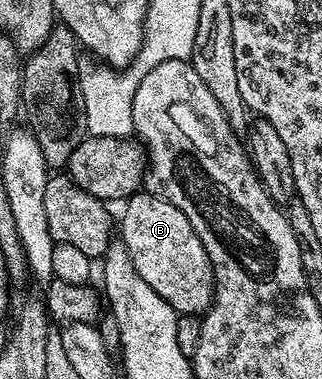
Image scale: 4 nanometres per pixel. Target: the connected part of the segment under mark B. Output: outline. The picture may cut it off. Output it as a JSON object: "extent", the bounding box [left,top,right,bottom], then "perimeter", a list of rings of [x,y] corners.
{"extent":[119,192,215,315],"perimeter":[[[138,192],[130,198],[124,199],[125,211],[121,214],[121,222],[119,218],[120,241],[124,242],[139,276],[143,276],[143,280],[147,280],[147,284],[151,284],[151,288],[155,288],[155,292],[159,292],[159,296],[163,296],[163,300],[167,300],[167,304],[171,304],[171,308],[176,310],[178,315],[204,315],[213,304],[213,287],[215,285],[213,265],[209,263],[207,252],[203,248],[195,228],[191,228],[187,216],[183,216],[183,212],[179,212],[179,208],[175,208],[175,204],[171,204],[156,193],[145,193]]]}

